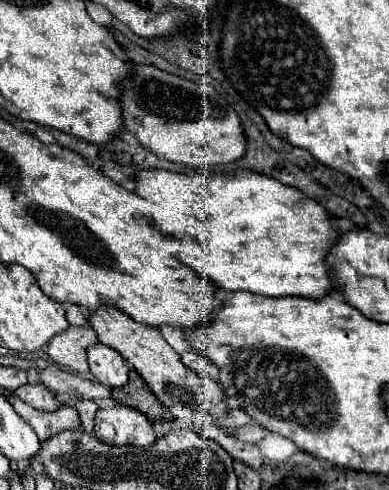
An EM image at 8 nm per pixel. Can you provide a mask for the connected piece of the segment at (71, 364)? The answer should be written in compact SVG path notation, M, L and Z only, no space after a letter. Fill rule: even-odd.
M84 325L84 327L68 327L68 331L56 335L50 343L46 353L60 365L68 367L74 373L88 373L86 363L86 351L98 343L96 333Z

